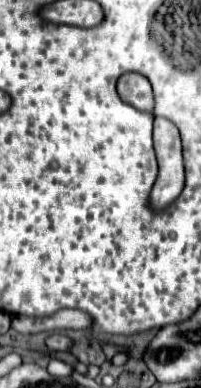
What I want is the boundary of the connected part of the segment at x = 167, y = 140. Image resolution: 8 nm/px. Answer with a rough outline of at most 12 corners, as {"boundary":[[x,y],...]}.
{"boundary":[[180,136],[154,138],[158,180],[152,206],[162,210],[184,188]]}

